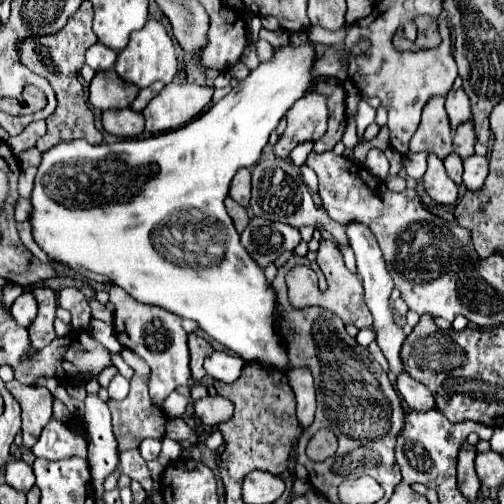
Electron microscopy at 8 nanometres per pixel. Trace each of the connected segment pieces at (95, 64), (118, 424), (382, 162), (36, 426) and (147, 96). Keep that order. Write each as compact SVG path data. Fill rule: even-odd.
M96 43L86 51L86 65L90 65L94 71L112 69L114 61L116 61L116 51L112 51L102 43Z
M124 348L121 352L121 357L129 366L138 366L138 374L130 381L130 393L126 399L122 401L114 401L108 399L108 407L112 411L112 429L118 441L118 451L128 451L128 449L136 449L140 445L140 441L144 439L162 439L166 433L166 415L154 407L154 403L150 401L148 395L147 376L150 374L150 369L145 361L134 351Z
M372 149L372 151L368 153L364 165L366 165L366 169L368 169L372 175L376 175L376 177L382 179L382 181L388 177L388 167L390 167L390 163L388 163L384 151Z
M20 381L6 383L6 389L14 395L14 399L22 407L22 447L30 449L44 425L52 419L52 393L44 387L22 385Z
M140 89L138 97L132 101L130 109L134 109L134 111L144 111L144 107L146 107L146 105L152 101L152 97L154 97L152 89Z

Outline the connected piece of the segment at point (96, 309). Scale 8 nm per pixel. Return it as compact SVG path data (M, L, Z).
M92 299L92 301L90 301L90 309L92 309L94 319L104 321L106 325L112 325L112 323L114 323L114 315L112 315L104 305L100 305L96 299Z

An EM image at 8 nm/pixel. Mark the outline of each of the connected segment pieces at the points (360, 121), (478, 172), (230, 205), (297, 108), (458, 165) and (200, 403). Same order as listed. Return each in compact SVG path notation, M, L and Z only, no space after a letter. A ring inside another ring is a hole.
M362 93L360 95L360 101L358 101L358 113L356 113L356 129L358 129L358 137L362 139L364 135L364 129L374 123L374 115L376 115L376 109L372 109L366 101L366 97Z
M472 155L464 161L464 185L468 191L476 191L484 185L488 175L488 159Z
M226 197L226 209L228 209L228 215L232 217L232 221L234 221L234 227L236 227L236 231L238 233L242 233L244 231L244 227L248 225L248 221L250 221L250 217L248 217L248 211L242 207L242 205L238 205L236 201L232 201L230 197Z
M308 93L298 99L286 113L288 127L284 135L274 145L274 155L286 159L290 151L304 141L318 141L328 129L328 109L326 97L318 93Z
M456 153L448 155L444 159L444 167L446 167L446 173L448 177L456 183L456 185L462 185L462 159L456 157Z
M214 395L214 397L204 397L194 403L194 415L200 419L200 423L208 427L216 427L224 421L228 421L234 413L234 405L230 399Z

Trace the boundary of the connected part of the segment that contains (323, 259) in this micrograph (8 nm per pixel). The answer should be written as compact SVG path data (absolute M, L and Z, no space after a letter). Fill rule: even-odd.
M326 239L320 241L320 247L318 247L318 265L320 265L320 269L322 269L322 273L326 275L326 281L328 281L328 289L322 293L322 303L320 305L324 309L332 311L336 317L340 317L346 325L352 323L358 329L370 327L372 325L372 313L370 313L370 309L368 309L368 305L364 301L362 281L354 273L350 273L346 269L346 265L342 261L342 253L340 253L340 249L332 241L326 241Z

